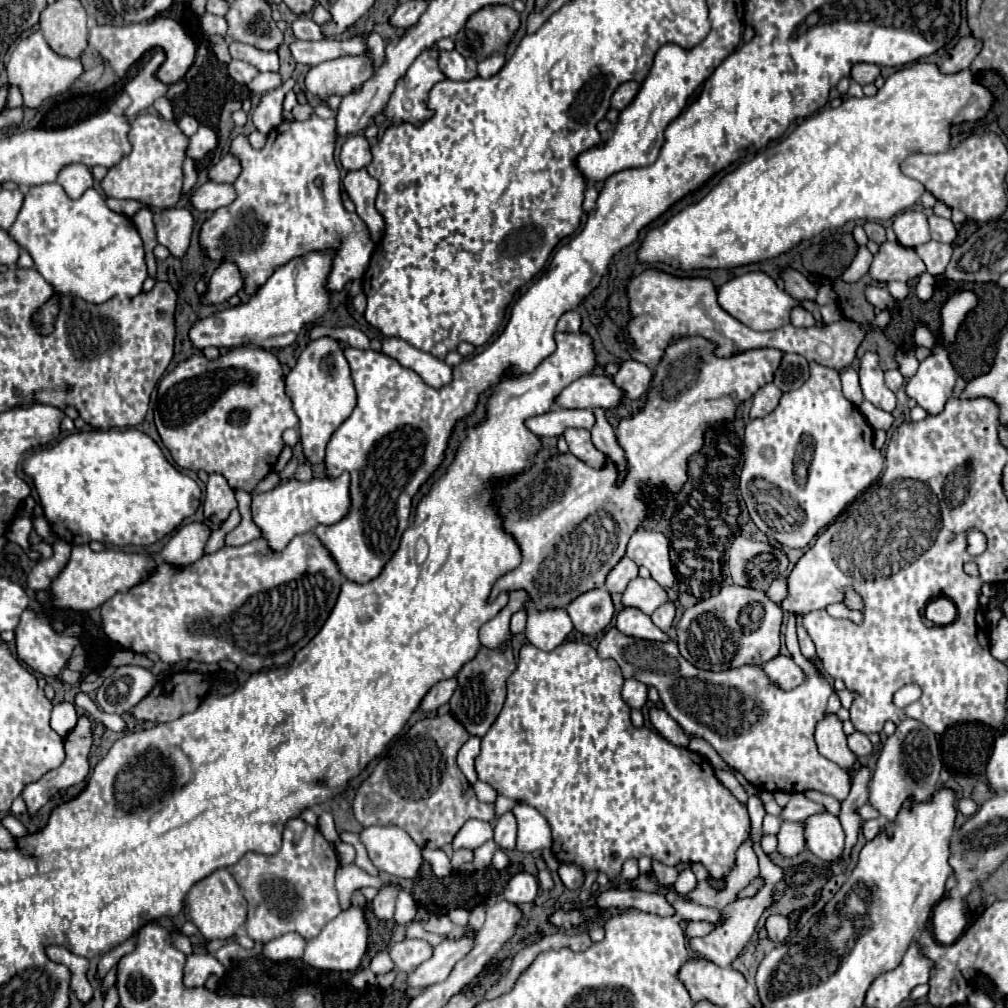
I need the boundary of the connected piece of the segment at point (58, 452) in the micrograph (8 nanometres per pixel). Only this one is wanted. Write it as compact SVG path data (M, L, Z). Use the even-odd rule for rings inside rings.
M109 429L109 431L75 431L57 445L29 455L23 461L23 471L33 479L45 519L53 533L69 545L99 541L105 545L147 547L171 535L187 517L195 513L201 499L199 485L177 471L157 447L157 443L139 429Z

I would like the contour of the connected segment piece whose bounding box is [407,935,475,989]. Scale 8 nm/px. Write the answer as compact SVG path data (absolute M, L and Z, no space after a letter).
M469 935L451 939L451 941L447 939L447 941L439 943L433 951L433 957L429 961L421 963L411 975L407 975L407 983L411 987L423 989L433 983L445 981L449 977L451 969L455 967L455 963L471 951L471 945L475 945L475 937L469 937Z

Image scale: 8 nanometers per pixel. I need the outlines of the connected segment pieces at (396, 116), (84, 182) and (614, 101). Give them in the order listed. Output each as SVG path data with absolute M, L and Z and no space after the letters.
M437 47L423 51L407 69L407 73L397 81L397 87L383 109L383 115L391 123L423 125L423 121L433 115L427 105L429 91L433 85L445 79L439 63L435 61L435 53Z
M67 165L59 177L57 177L57 183L65 189L65 193L71 197L71 199L79 199L87 189L93 187L93 175L91 175L91 169L85 167L85 165Z
M629 81L629 83L623 83L617 91L615 91L615 95L611 97L611 107L613 109L619 109L619 111L623 111L635 97L637 97L637 93L639 93L639 89L641 89L641 85L639 83L635 83L635 81Z

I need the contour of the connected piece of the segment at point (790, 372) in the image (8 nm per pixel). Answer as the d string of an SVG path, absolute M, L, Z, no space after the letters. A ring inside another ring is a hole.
M785 353L777 373L775 373L775 385L781 391L793 391L799 389L809 377L809 363L805 357L795 355L795 353Z

